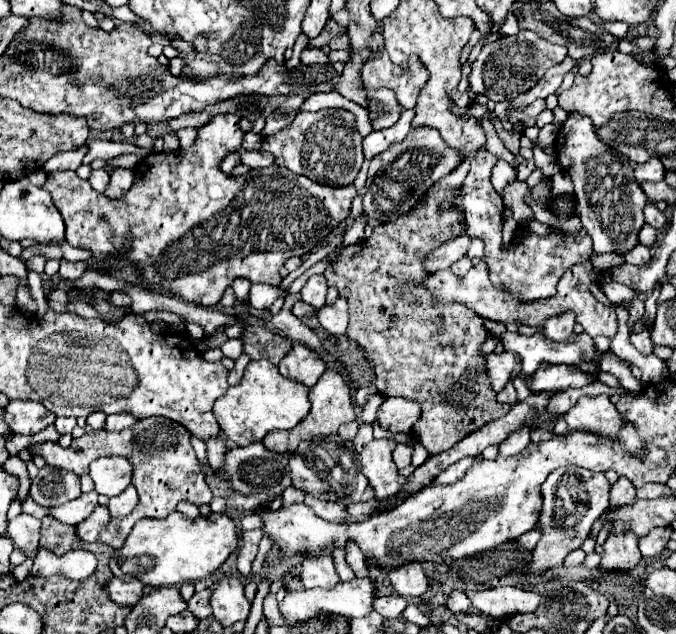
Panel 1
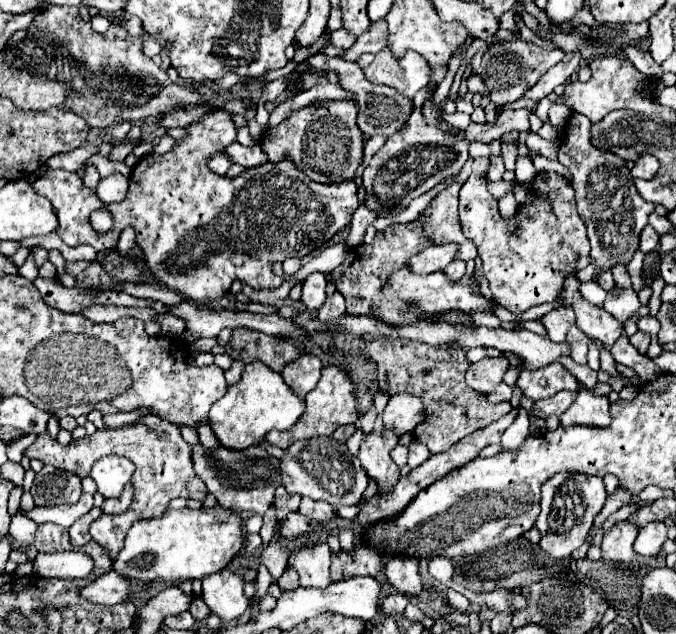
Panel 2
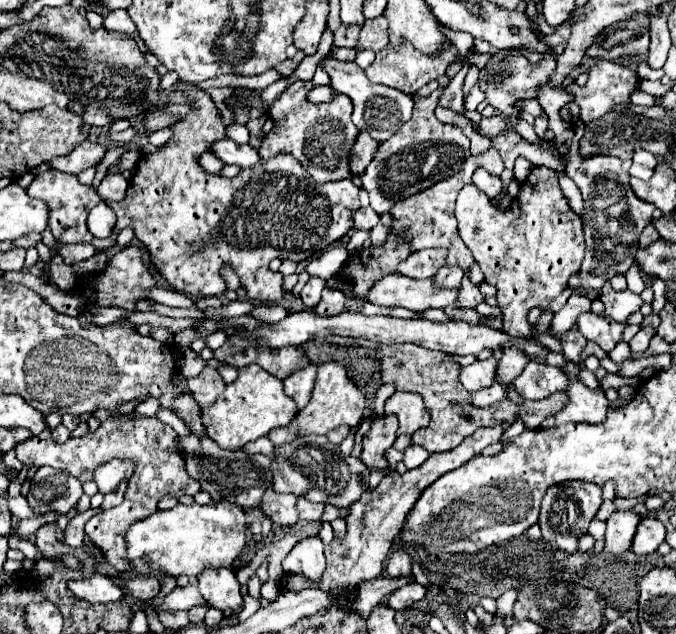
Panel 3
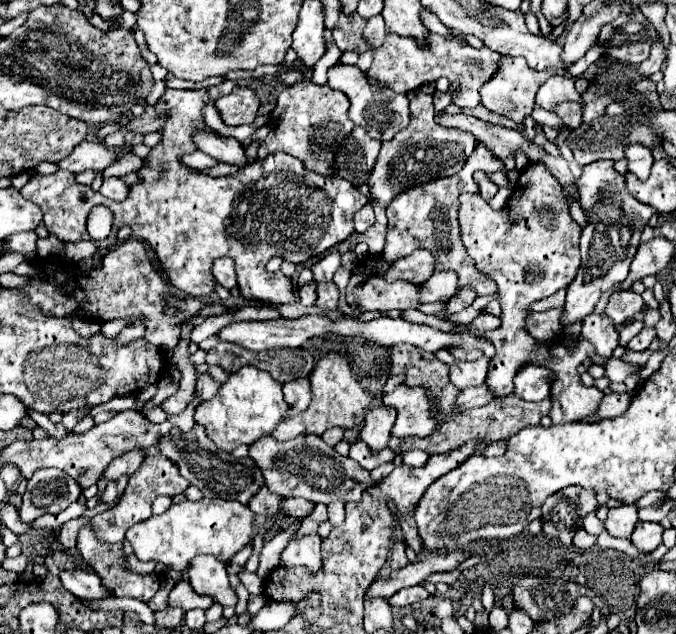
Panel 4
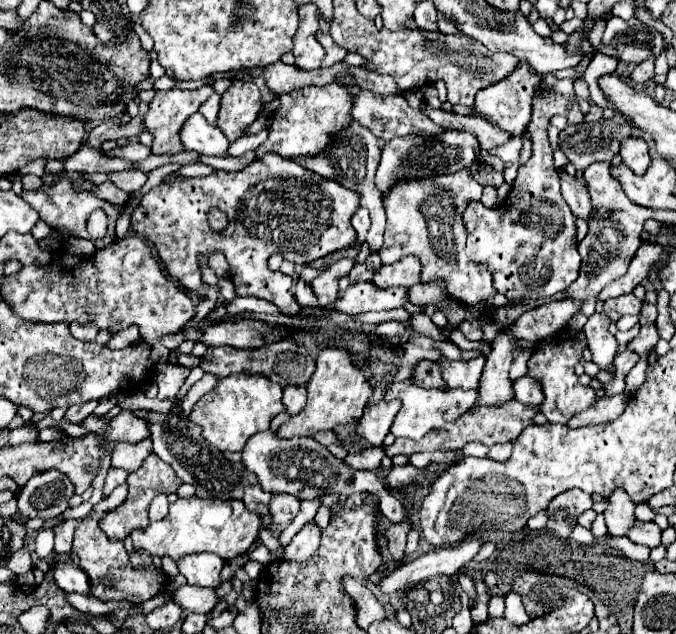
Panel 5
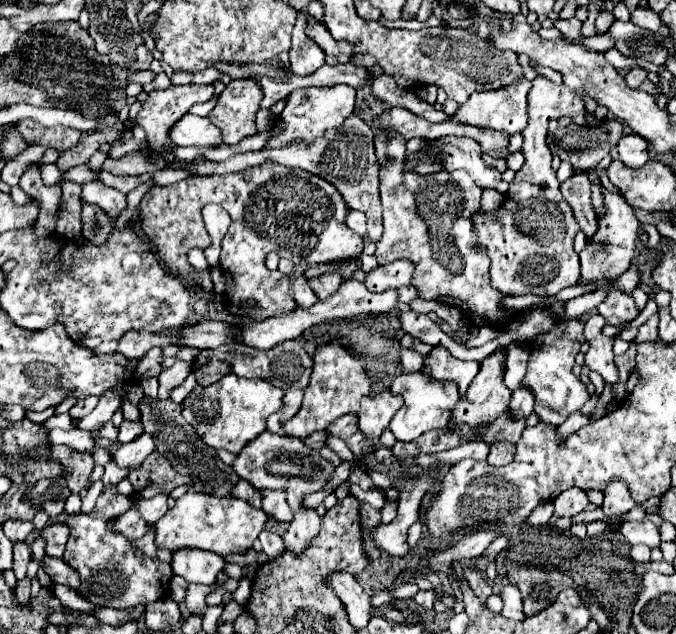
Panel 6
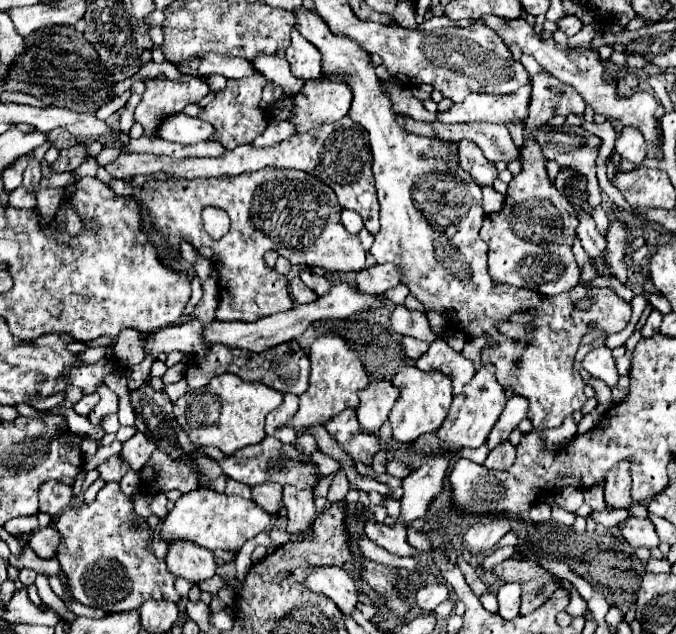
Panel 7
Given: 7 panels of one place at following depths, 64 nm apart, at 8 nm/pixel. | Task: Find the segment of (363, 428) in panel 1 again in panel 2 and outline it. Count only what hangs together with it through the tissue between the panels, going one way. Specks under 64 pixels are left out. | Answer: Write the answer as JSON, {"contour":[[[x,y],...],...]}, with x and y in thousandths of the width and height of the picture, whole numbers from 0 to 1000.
{"contour":[[[528,677],[527,681],[512,696],[515,710],[522,719],[528,719],[533,710],[533,702],[536,696],[543,689],[533,677]]]}

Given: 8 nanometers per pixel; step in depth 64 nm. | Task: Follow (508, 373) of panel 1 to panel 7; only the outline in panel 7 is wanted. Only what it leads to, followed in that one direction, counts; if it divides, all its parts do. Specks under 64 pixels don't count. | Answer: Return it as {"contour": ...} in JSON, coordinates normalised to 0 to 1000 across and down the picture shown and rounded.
{"contour":[[[645,536],[642,543],[636,543],[633,555],[615,568],[615,577],[630,587],[651,587],[663,593],[669,599],[675,625],[683,618],[683,612],[692,606],[692,599],[698,599],[704,587],[701,574],[689,568],[683,558],[672,555],[660,543],[660,536]]]}

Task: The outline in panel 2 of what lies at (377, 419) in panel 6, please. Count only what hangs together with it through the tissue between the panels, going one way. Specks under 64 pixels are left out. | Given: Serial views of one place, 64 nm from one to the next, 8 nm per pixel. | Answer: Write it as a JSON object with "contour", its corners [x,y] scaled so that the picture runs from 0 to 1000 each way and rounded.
{"contour":[[[580,678],[547,685],[533,703],[533,732],[544,744],[547,757],[556,757],[562,776],[580,776],[592,757],[592,741],[577,722],[577,710],[589,700],[589,688]]]}

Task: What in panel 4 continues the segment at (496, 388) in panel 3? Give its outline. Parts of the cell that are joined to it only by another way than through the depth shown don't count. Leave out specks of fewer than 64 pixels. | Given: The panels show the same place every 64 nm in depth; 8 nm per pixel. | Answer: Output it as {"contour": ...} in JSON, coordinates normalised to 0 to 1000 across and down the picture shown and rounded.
{"contour":[[[719,609],[689,612],[689,615],[683,615],[683,621],[678,625],[678,644],[680,644],[680,647],[707,644],[707,640],[725,637],[731,628],[734,628],[734,625],[728,625],[728,618],[722,618]]]}

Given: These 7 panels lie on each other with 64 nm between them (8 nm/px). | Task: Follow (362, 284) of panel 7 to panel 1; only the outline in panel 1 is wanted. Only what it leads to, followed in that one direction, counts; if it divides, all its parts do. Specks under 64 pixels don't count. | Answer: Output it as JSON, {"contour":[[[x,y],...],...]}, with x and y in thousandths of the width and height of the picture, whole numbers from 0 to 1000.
{"contour":[[[692,369],[669,379],[669,382],[660,382],[654,385],[651,391],[639,394],[633,401],[633,407],[627,410],[627,420],[630,426],[636,429],[645,429],[645,426],[657,426],[657,423],[666,423],[675,410],[686,407],[692,401],[692,391],[698,385],[698,375]]]}

